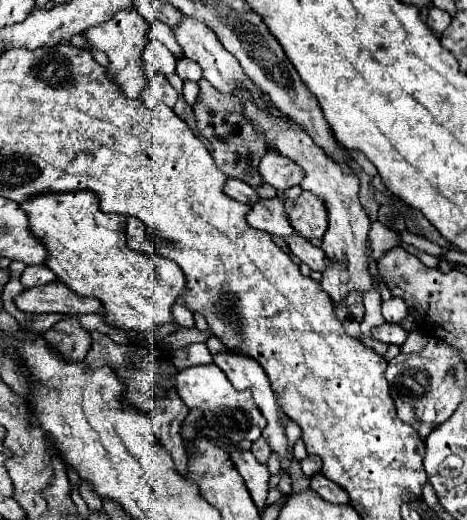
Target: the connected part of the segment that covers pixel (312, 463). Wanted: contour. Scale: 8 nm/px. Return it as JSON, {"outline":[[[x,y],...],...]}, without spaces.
{"outline":[[[309,454],[309,456],[303,458],[299,464],[301,464],[301,468],[303,468],[303,472],[305,472],[307,476],[313,476],[313,474],[319,472],[319,468],[321,468],[321,458],[315,456],[315,454]]]}

